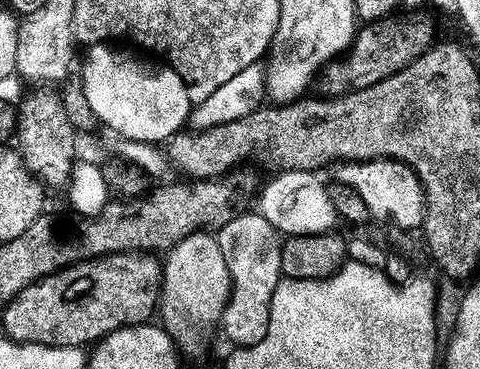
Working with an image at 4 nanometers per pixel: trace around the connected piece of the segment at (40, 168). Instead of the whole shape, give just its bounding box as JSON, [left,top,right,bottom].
[16,85,79,189]

